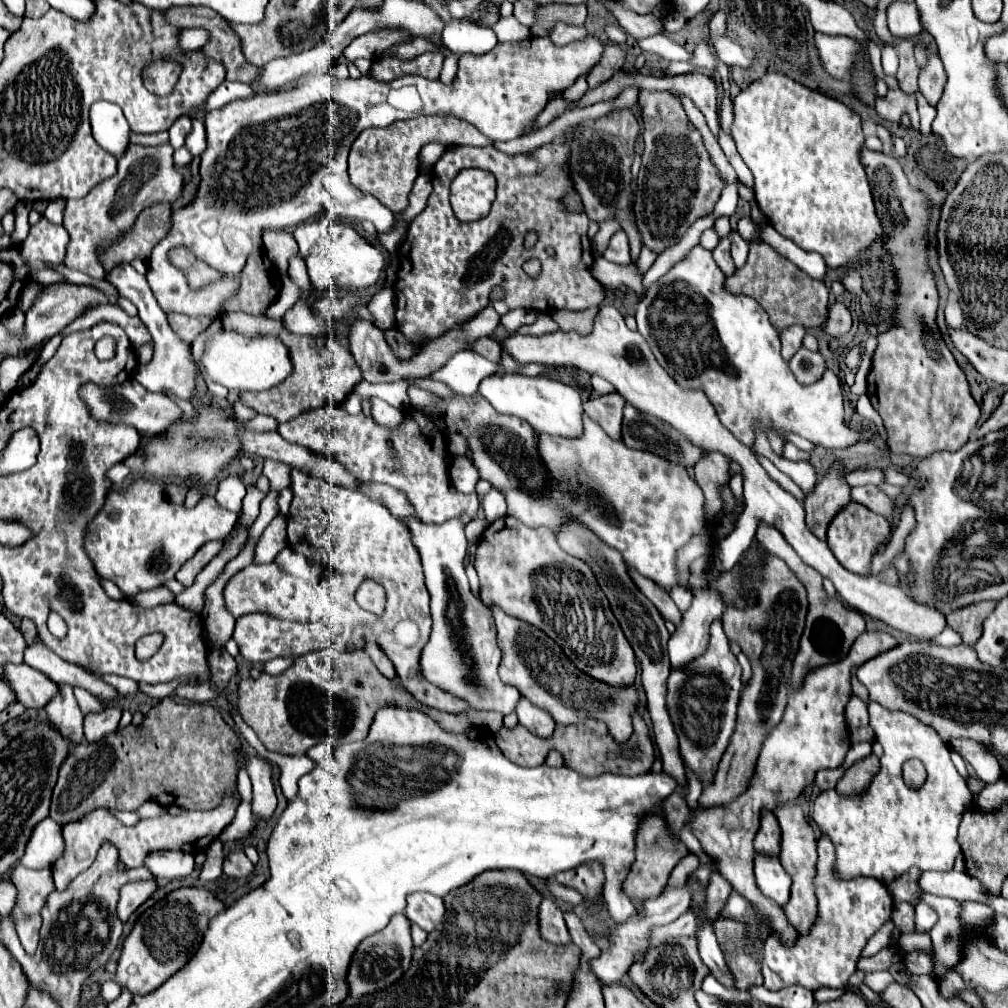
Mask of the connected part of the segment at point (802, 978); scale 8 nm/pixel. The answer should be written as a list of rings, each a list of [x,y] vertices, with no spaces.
[[[827,835],[819,839],[819,861],[817,861],[817,899],[819,917],[811,927],[809,935],[799,935],[795,947],[783,947],[777,935],[771,935],[763,947],[763,977],[765,989],[779,991],[789,985],[801,985],[809,991],[821,987],[839,989],[855,973],[855,963],[861,957],[863,943],[867,943],[879,927],[891,919],[893,899],[887,887],[873,877],[837,879],[833,869],[825,862],[835,862],[835,847]]]

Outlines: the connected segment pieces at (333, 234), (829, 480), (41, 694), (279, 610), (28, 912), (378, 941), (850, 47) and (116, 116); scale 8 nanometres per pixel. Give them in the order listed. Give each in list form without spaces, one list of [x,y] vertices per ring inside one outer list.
[[[335,221],[331,223],[329,235],[321,239],[309,253],[307,257],[307,271],[311,277],[311,283],[315,289],[329,289],[331,285],[343,289],[367,289],[375,285],[383,271],[383,251],[367,243],[351,225]]]
[[[835,463],[831,473],[803,501],[805,515],[807,515],[807,525],[813,531],[813,535],[819,537],[819,539],[825,539],[829,521],[833,521],[833,517],[849,501],[851,501],[849,485],[843,483],[841,473],[839,473],[839,463]]]
[[[25,663],[5,665],[3,677],[11,685],[11,691],[15,693],[17,701],[29,709],[45,707],[51,701],[51,697],[57,693],[57,683],[49,681],[49,677],[37,673],[37,669]]]
[[[275,561],[265,563],[265,565],[247,565],[239,573],[235,573],[225,589],[223,589],[223,599],[227,611],[237,619],[243,617],[245,613],[269,613],[271,617],[285,619],[285,621],[305,621],[305,591],[309,587],[305,585],[303,579],[293,577],[291,573],[285,573]]]
[[[17,865],[11,873],[11,879],[17,887],[17,903],[13,909],[13,917],[17,921],[17,935],[27,953],[33,953],[39,941],[39,925],[41,925],[41,907],[51,891],[55,891],[51,871],[31,871],[23,865]]]
[[[395,915],[383,931],[363,939],[357,945],[353,959],[349,963],[349,977],[347,977],[349,995],[361,997],[365,993],[375,993],[377,989],[385,989],[393,985],[393,981],[397,981],[405,973],[405,969],[409,969],[411,951],[413,951],[413,943],[411,943],[409,919],[405,915]]]
[[[815,33],[815,47],[823,69],[833,79],[849,79],[849,69],[853,67],[859,51],[859,43],[851,37],[835,37],[825,33]]]
[[[97,101],[91,107],[91,127],[97,143],[111,155],[119,157],[129,145],[129,123],[119,105]]]

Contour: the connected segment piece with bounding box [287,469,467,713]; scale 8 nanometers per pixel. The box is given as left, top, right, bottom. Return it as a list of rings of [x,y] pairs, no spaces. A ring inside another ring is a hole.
[[[291,469],[291,489],[293,515],[287,523],[289,543],[297,545],[299,535],[309,541],[313,547],[313,557],[325,565],[331,565],[327,567],[321,585],[325,585],[329,591],[345,591],[345,601],[341,597],[339,605],[341,629],[335,629],[339,635],[341,651],[361,649],[367,641],[375,641],[393,661],[401,683],[407,685],[407,689],[411,689],[419,701],[447,713],[467,711],[467,705],[461,699],[451,697],[437,687],[429,687],[429,683],[419,673],[419,653],[431,633],[431,615],[421,557],[411,543],[409,529],[369,497],[353,489],[333,487],[323,479],[307,477],[297,469]],[[363,579],[375,579],[385,585],[389,605],[383,615],[365,613],[357,605],[355,591]]]

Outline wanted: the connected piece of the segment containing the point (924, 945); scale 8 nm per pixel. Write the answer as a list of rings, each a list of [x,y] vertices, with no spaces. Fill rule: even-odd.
[[[901,935],[899,945],[905,947],[907,953],[911,953],[913,949],[929,949],[931,939],[929,939],[929,935]]]

